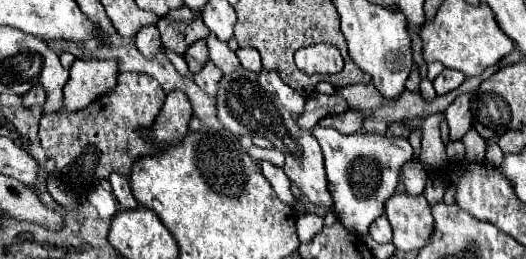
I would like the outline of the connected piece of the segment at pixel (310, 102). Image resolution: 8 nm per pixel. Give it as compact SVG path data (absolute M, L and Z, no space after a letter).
M311 94L305 102L305 110L301 112L301 126L317 126L321 118L325 118L327 114L335 112L341 114L347 110L347 104L339 98L339 96L325 96L325 94Z

